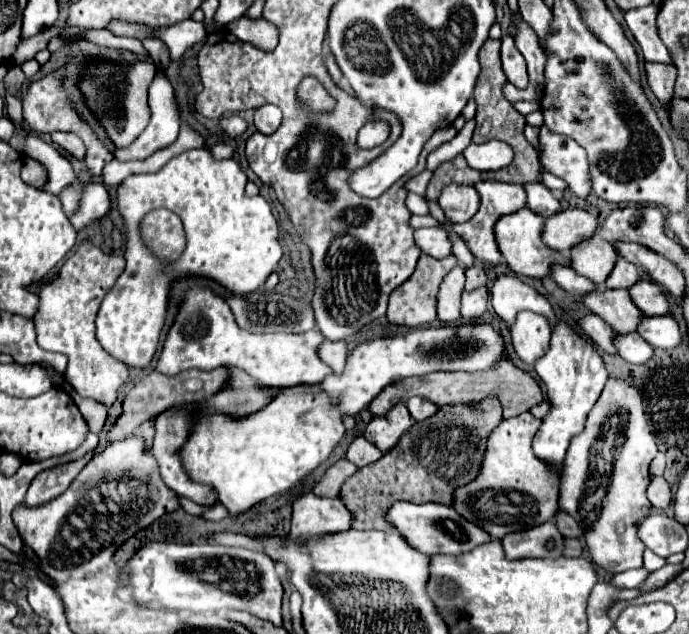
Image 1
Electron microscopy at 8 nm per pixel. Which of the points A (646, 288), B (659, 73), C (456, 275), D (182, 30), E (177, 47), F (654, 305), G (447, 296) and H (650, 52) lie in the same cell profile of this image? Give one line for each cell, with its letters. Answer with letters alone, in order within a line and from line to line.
A F
B
C G
D E
H

